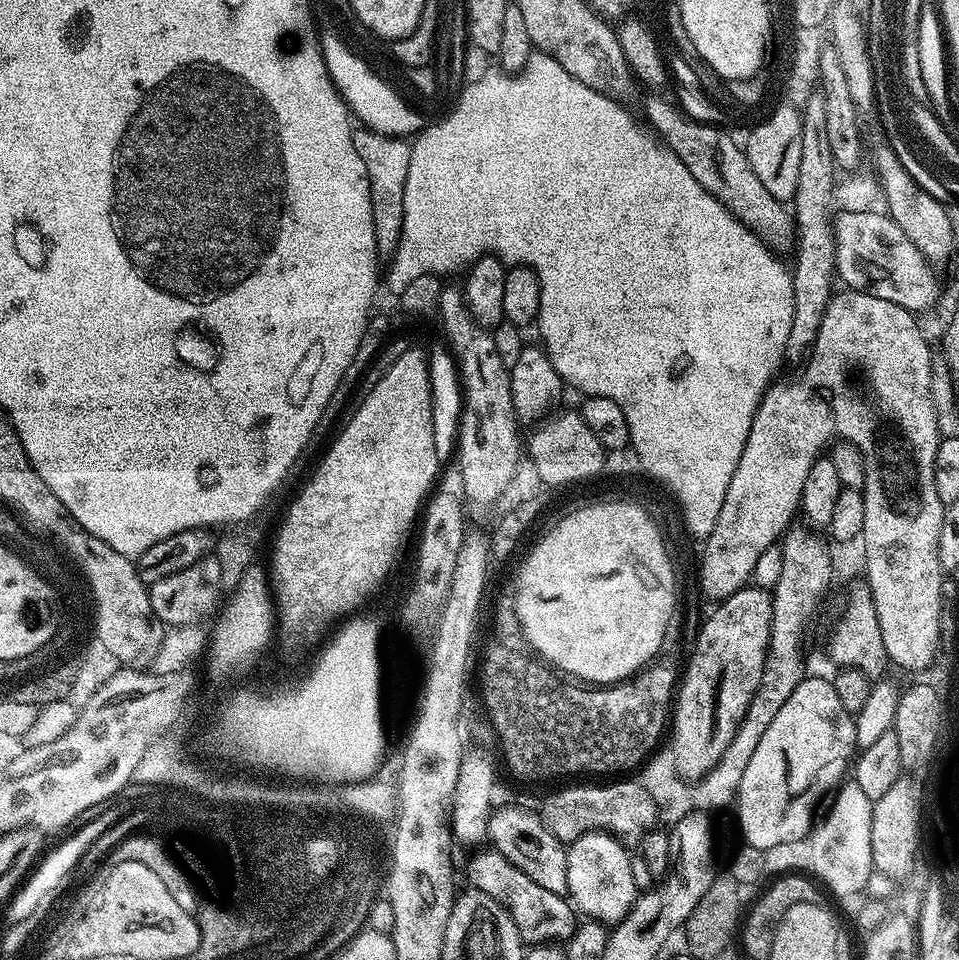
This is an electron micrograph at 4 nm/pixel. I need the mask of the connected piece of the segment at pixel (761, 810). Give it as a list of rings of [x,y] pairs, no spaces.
[[[809,675],[800,683],[798,690],[794,690],[790,698],[786,698],[786,703],[782,710],[778,710],[774,722],[770,722],[766,734],[762,734],[762,742],[758,742],[754,749],[754,755],[746,766],[746,774],[742,774],[734,809],[740,815],[743,843],[768,849],[805,839],[814,825],[812,815],[816,812],[816,803],[845,779],[844,771],[847,768],[849,771],[857,752],[856,721],[853,713],[848,712],[846,706],[842,706],[831,679],[823,680],[820,676]]]

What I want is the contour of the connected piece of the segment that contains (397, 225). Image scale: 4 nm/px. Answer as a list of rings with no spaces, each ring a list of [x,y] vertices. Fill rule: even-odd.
[[[357,127],[352,133],[354,150],[366,165],[366,178],[370,182],[370,206],[374,214],[374,242],[381,257],[391,258],[398,250],[404,225],[404,195],[406,194],[406,174],[410,174],[410,154],[412,145],[399,136],[387,136],[373,132],[368,127]]]

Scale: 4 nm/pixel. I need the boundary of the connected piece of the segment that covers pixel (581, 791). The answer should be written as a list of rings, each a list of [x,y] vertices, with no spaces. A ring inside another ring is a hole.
[[[632,778],[608,786],[570,786],[550,795],[542,809],[545,824],[563,844],[572,843],[586,833],[606,832],[620,839],[627,847],[637,847],[657,827],[660,805],[639,780],[628,779]]]

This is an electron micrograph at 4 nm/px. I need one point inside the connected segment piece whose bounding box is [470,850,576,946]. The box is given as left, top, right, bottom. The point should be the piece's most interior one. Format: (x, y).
(538, 913)

